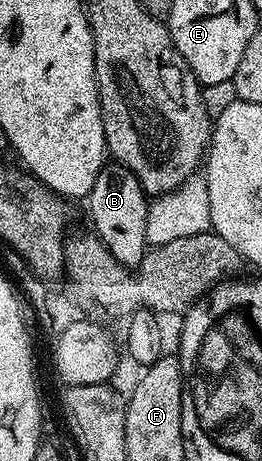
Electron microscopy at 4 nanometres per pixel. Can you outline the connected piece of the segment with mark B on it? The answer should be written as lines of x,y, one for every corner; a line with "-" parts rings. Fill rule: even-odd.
108,163
102,167
86,198
95,234
108,247
109,253
126,268
137,268
148,252
146,239
149,202
139,180
117,163

